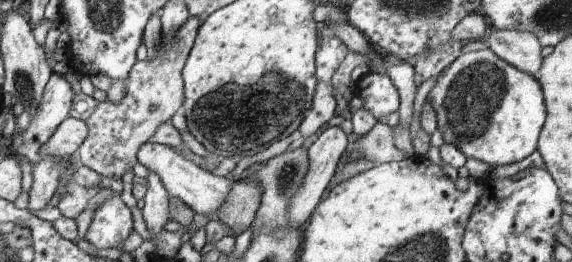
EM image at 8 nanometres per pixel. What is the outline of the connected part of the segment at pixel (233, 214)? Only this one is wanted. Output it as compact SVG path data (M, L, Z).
M238 179L234 181L234 185L230 188L225 202L221 205L221 208L216 214L216 219L220 220L228 226L234 238L238 237L242 232L245 232L252 226L252 222L255 220L257 209L260 205L262 197L262 189L253 181L247 180L247 182L241 182Z

